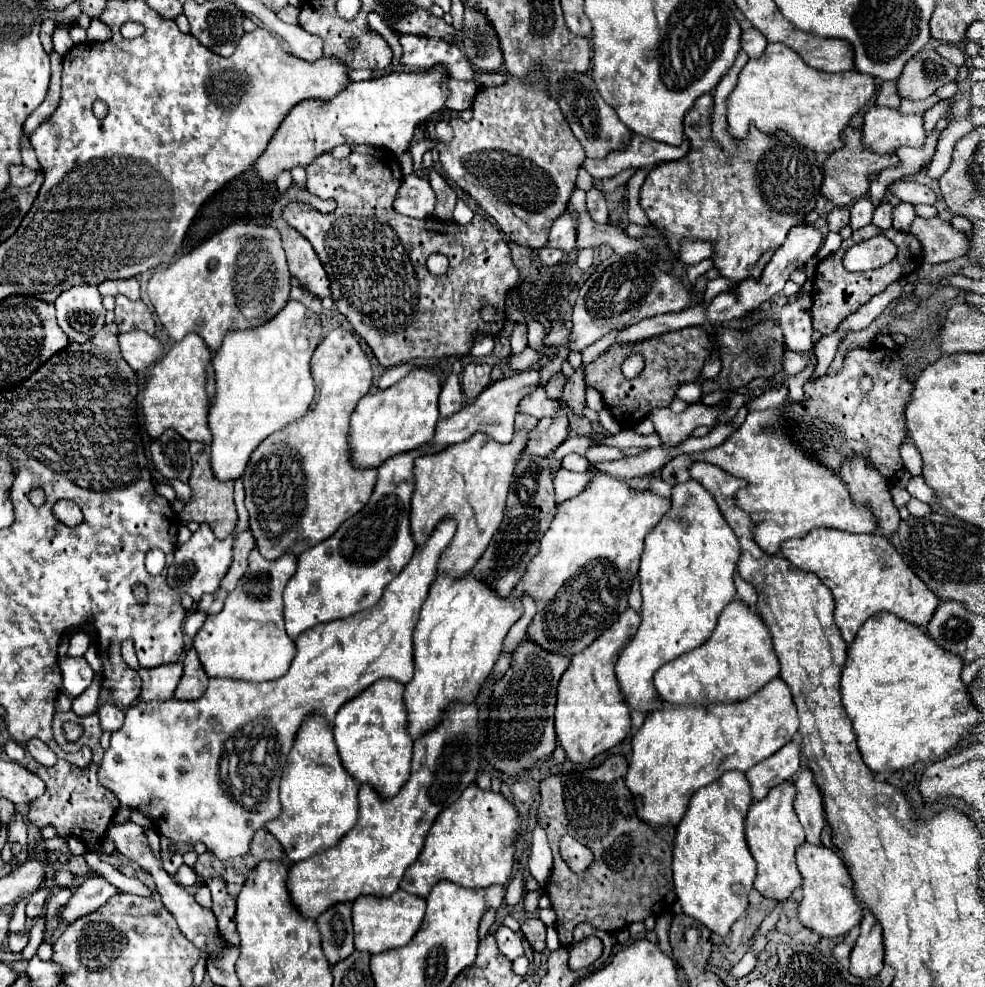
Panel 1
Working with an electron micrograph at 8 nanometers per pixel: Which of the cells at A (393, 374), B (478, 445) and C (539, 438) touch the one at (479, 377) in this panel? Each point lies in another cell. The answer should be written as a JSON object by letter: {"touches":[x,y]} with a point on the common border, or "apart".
{"A":"apart","B":"apart","C":"apart"}

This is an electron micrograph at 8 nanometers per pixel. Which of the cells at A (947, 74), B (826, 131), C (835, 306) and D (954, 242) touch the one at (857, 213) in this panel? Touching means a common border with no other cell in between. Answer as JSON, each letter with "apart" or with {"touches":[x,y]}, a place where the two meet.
{"A":"apart","B":"apart","C":{"touches":[861,226]},"D":"apart"}

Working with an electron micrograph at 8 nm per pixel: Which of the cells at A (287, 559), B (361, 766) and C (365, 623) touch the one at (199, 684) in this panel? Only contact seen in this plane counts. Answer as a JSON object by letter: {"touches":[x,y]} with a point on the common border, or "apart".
{"A":{"touches":[201,662]},"B":"apart","C":{"touches":[193,699]}}

